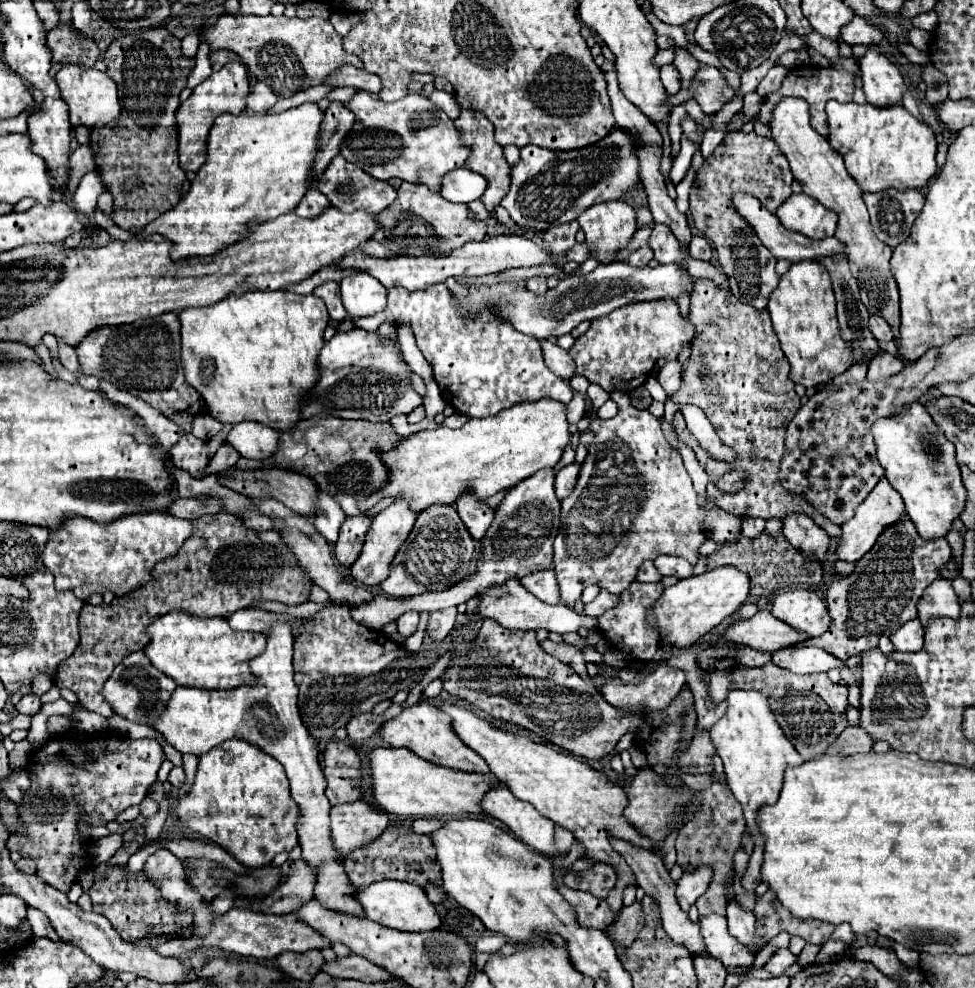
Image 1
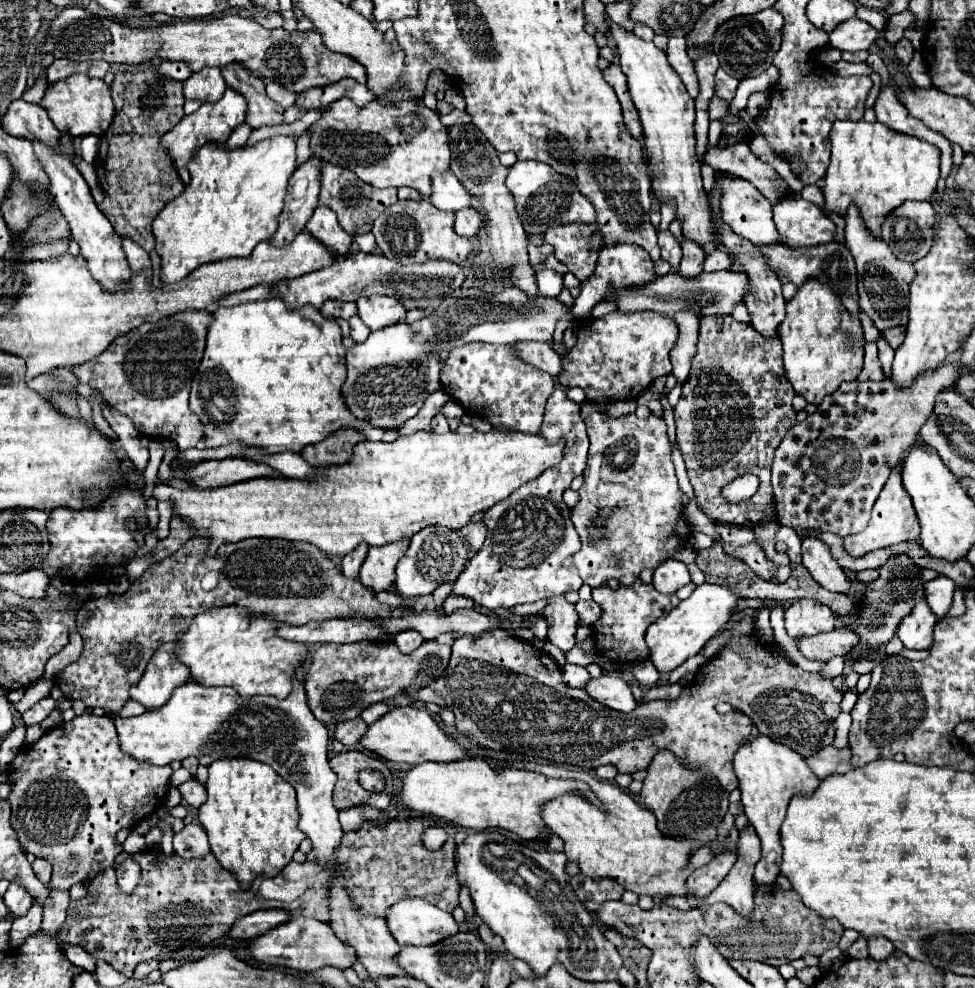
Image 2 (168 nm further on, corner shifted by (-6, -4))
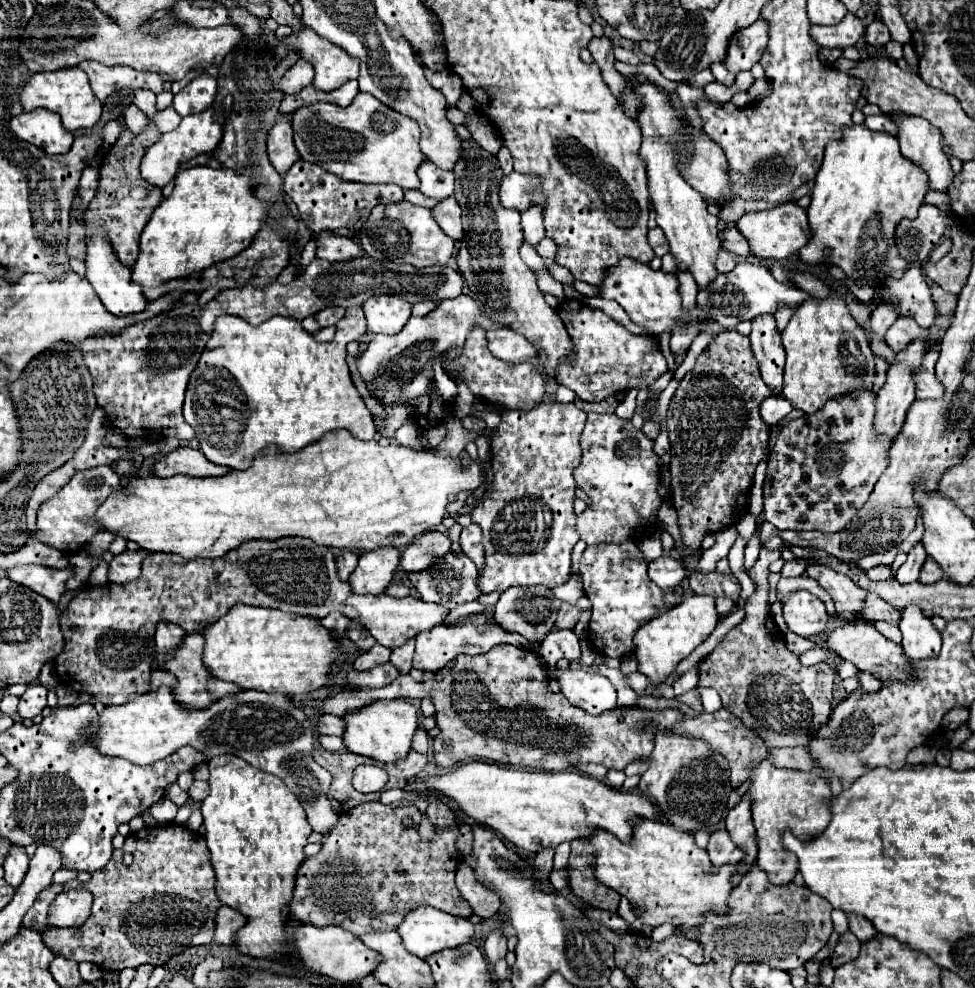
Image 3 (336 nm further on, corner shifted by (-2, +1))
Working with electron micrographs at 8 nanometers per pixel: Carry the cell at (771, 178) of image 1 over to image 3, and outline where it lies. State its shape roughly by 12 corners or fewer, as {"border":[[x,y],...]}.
{"border":[[772,314],[752,320],[752,352],[780,394],[784,346]]}

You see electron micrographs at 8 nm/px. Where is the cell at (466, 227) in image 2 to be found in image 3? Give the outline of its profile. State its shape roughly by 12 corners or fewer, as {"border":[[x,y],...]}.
{"border":[[450,196],[438,202],[434,218],[454,240],[462,238],[460,206]]}

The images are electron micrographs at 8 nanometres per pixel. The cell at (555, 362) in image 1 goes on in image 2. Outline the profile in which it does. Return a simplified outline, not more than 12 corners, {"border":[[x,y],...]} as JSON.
{"border":[[516,343],[514,355],[552,377],[560,375],[560,355],[550,343]]}

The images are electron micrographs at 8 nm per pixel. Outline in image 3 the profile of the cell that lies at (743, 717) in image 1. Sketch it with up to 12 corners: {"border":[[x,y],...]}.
{"border":[[752,764],[756,866],[776,886],[798,860],[788,826],[804,840],[830,822],[832,794],[816,772]]}

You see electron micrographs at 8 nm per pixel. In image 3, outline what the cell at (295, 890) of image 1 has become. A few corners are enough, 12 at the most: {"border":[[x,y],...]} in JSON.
{"border":[[222,906],[216,914],[218,944],[232,944],[246,916]]}

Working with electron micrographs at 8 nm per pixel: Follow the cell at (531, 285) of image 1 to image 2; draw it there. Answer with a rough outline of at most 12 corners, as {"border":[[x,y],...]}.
{"border":[[540,269],[538,289],[544,297],[558,297],[564,289],[562,273]]}

